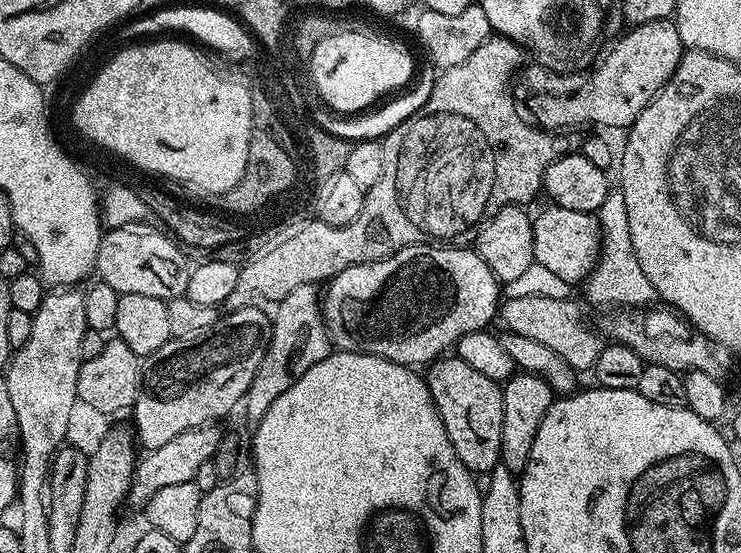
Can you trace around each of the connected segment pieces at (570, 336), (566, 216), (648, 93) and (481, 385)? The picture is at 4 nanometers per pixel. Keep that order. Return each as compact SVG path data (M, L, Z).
M536 295L509 298L501 307L500 320L513 335L530 337L543 345L549 345L577 372L586 372L596 364L602 342L583 332L578 310L572 303L570 300Z
M547 205L535 227L535 263L559 276L571 286L583 283L596 269L602 252L602 227L593 213Z
M671 19L637 24L628 32L609 50L604 60L605 68L595 69L596 112L592 112L593 125L631 128L638 114L642 114L642 110L646 110L652 99L667 86L684 57L684 43Z
M458 358L448 359L433 363L432 373L427 373L432 399L460 461L473 474L488 474L500 463L504 389L497 381L486 378L486 374L474 370L474 366L466 366L466 362Z

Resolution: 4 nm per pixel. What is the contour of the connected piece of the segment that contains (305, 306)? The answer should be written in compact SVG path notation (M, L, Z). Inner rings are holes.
M307 284L298 286L298 290L290 290L284 299L279 301L277 312L274 312L274 325L272 327L272 341L268 344L268 354L259 367L256 386L262 386L262 400L250 398L252 410L256 410L259 418L264 416L266 410L271 406L273 400L277 400L310 366L322 362L333 351L334 344L330 339L328 325L325 323L324 313L321 305L316 302L317 285ZM266 390L266 392L264 392Z

